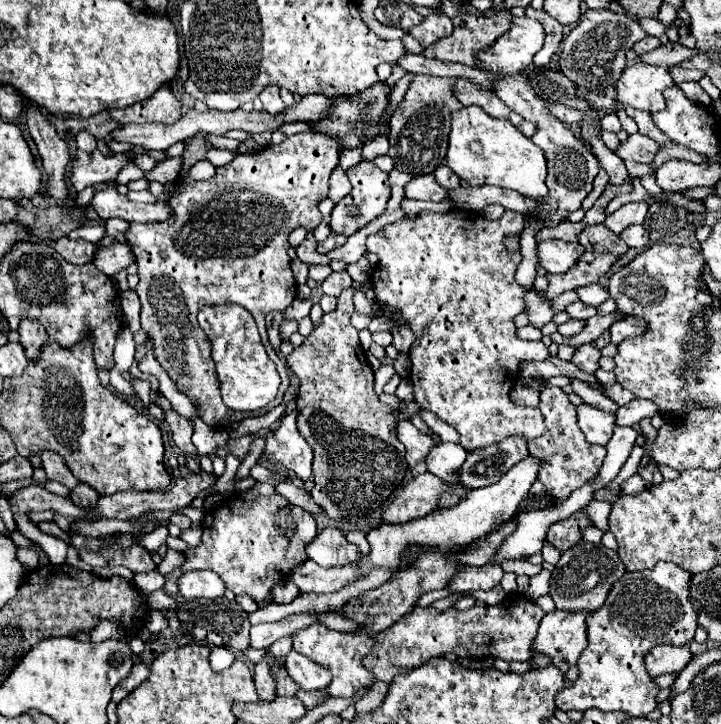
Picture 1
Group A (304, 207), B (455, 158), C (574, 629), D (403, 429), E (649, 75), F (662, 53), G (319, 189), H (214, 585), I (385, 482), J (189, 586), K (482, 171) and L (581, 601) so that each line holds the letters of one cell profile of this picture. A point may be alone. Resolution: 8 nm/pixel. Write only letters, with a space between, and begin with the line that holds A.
A G
B K
C
D
E
F
H J
I
L

